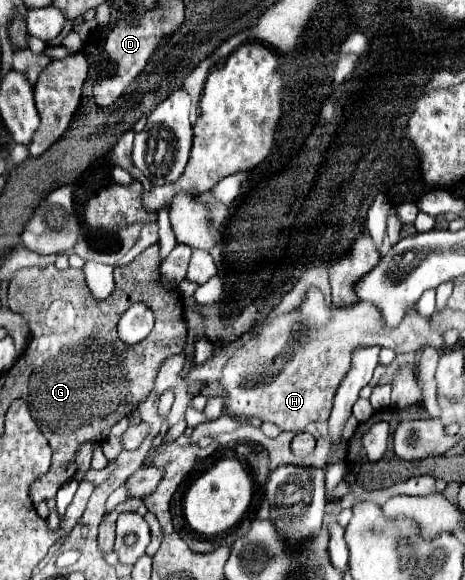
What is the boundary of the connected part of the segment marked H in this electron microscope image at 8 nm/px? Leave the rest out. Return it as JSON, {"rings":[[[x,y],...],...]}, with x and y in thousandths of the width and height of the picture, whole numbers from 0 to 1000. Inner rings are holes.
{"rings":[[[673,497],[673,500],[665,500],[656,524],[639,538],[591,548],[587,559],[561,566],[557,579],[544,579],[540,586],[531,586],[527,597],[501,610],[501,617],[492,621],[492,628],[480,638],[480,652],[475,652],[475,662],[488,672],[484,703],[492,703],[497,710],[510,710],[510,714],[553,717],[566,728],[587,728],[604,741],[647,741],[665,728],[695,728],[708,721],[708,710],[716,703],[716,683],[751,638],[759,600],[768,600],[776,593],[781,597],[815,593],[815,597],[832,597],[832,600],[845,600],[849,607],[858,607],[860,626],[843,626],[834,631],[837,643],[828,643],[815,657],[815,662],[839,662],[856,636],[869,629],[882,628],[895,633],[892,617],[899,603],[914,597],[944,600],[944,579],[948,579],[948,572],[931,562],[931,548],[905,545],[897,538],[897,524],[888,524],[888,531],[880,531],[880,538],[871,538],[862,559],[854,559],[845,566],[828,566],[828,559],[819,559],[819,538],[811,538],[811,531],[802,524],[772,521],[755,531],[716,534],[708,524],[699,524],[690,503]]]}

